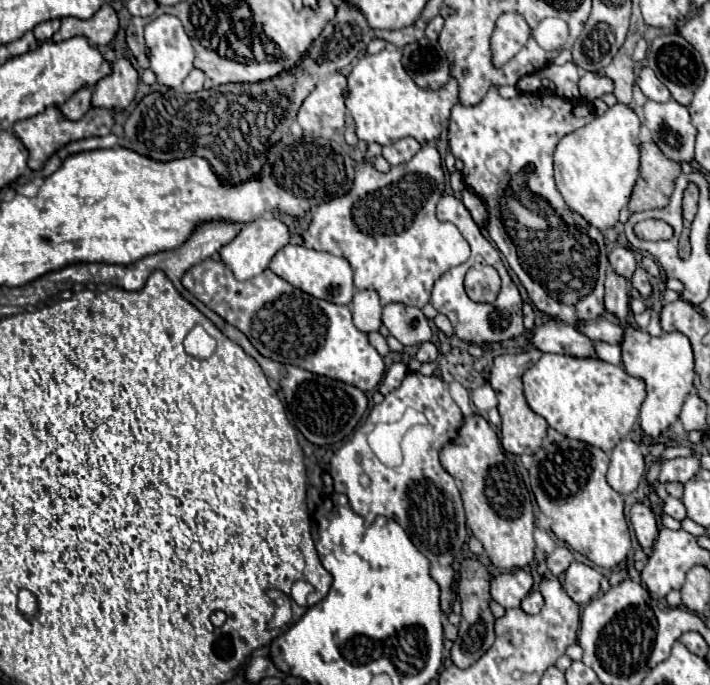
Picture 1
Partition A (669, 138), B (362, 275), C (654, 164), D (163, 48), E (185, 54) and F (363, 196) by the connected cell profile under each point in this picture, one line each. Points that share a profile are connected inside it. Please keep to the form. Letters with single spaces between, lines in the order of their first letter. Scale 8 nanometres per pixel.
A
B F
C
D E

